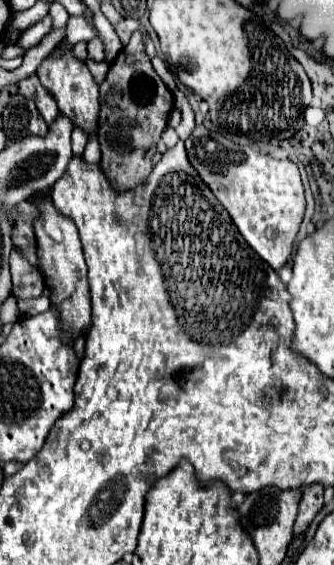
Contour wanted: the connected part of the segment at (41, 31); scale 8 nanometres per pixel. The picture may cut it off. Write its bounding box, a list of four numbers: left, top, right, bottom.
[16,17,52,51]

